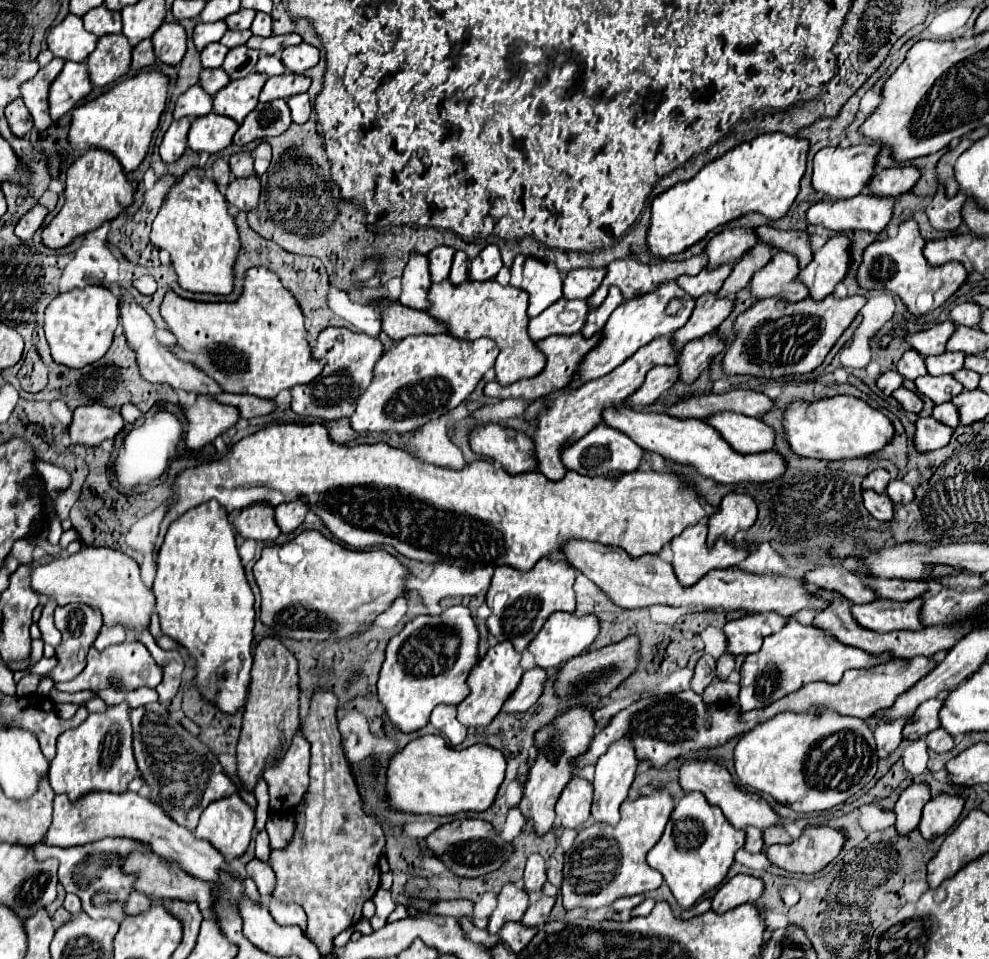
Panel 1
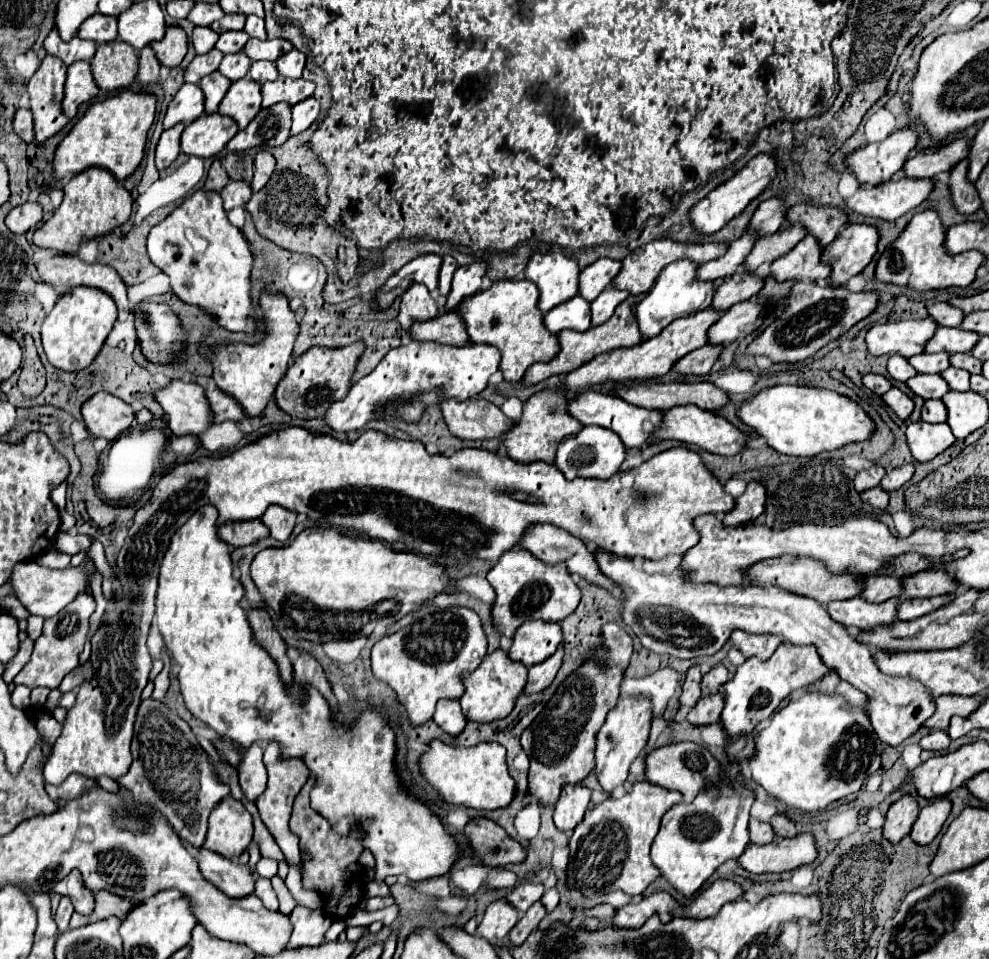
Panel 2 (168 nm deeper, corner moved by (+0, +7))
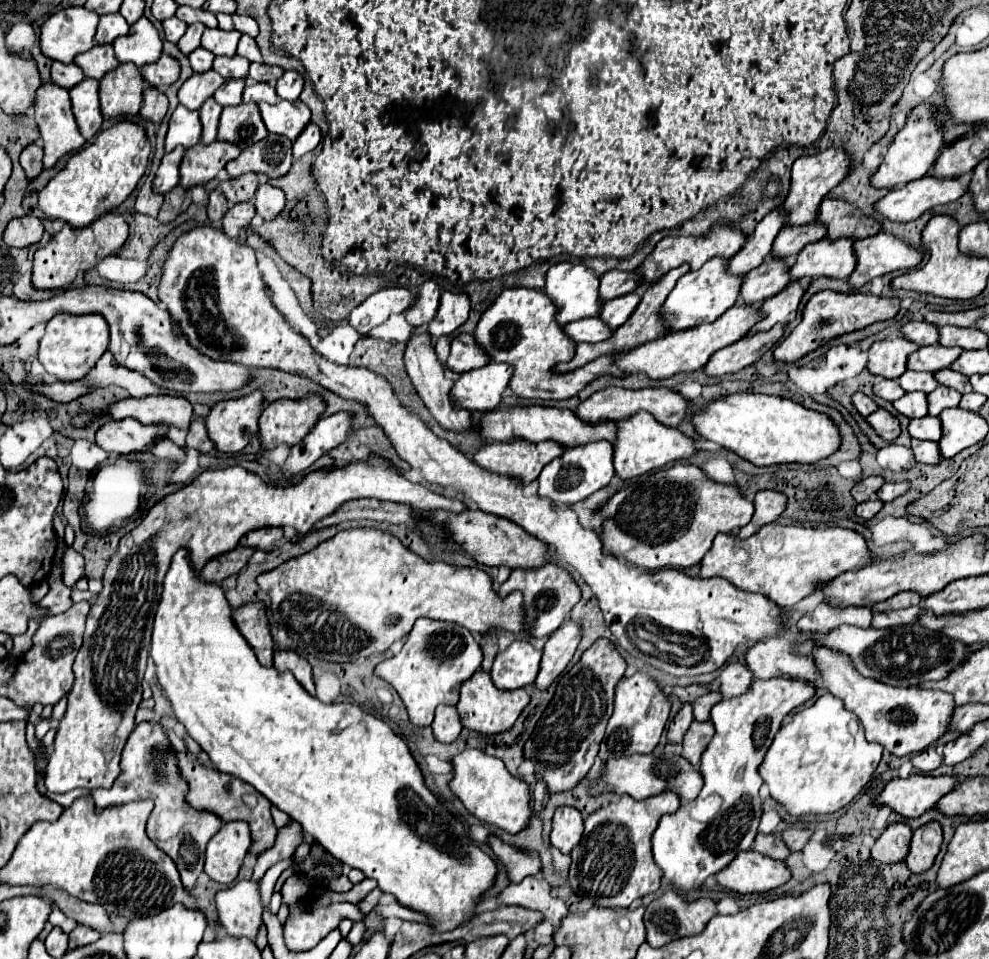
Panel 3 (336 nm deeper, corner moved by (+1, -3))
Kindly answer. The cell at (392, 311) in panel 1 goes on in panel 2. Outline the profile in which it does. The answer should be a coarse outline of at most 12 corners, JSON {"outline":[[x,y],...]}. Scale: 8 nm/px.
{"outline":[[446,311],[412,323],[408,335],[444,345],[468,343],[464,321]]}

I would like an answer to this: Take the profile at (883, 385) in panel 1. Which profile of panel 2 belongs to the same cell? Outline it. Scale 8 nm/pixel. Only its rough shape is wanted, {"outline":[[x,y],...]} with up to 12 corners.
{"outline":[[878,373],[864,375],[870,391],[884,395],[892,387],[890,379]]}

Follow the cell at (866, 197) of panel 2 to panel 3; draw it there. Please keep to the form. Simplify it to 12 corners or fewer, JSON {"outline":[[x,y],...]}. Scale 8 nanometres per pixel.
{"outline":[[923,179],[895,187],[875,205],[903,223],[967,191],[961,179]]}

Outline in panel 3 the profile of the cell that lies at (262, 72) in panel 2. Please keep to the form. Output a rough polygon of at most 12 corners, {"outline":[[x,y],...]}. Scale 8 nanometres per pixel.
{"outline":[[247,83],[243,103],[275,105],[277,93],[269,83]]}

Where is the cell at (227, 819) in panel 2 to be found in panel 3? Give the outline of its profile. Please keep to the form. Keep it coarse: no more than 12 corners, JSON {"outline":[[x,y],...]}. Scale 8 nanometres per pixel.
{"outline":[[225,823],[207,843],[205,873],[233,883],[251,845],[249,825]]}

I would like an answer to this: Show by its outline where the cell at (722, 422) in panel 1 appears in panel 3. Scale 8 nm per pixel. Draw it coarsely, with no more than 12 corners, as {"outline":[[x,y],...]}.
{"outline":[[647,411],[617,421],[621,481],[691,457],[693,439]]}

